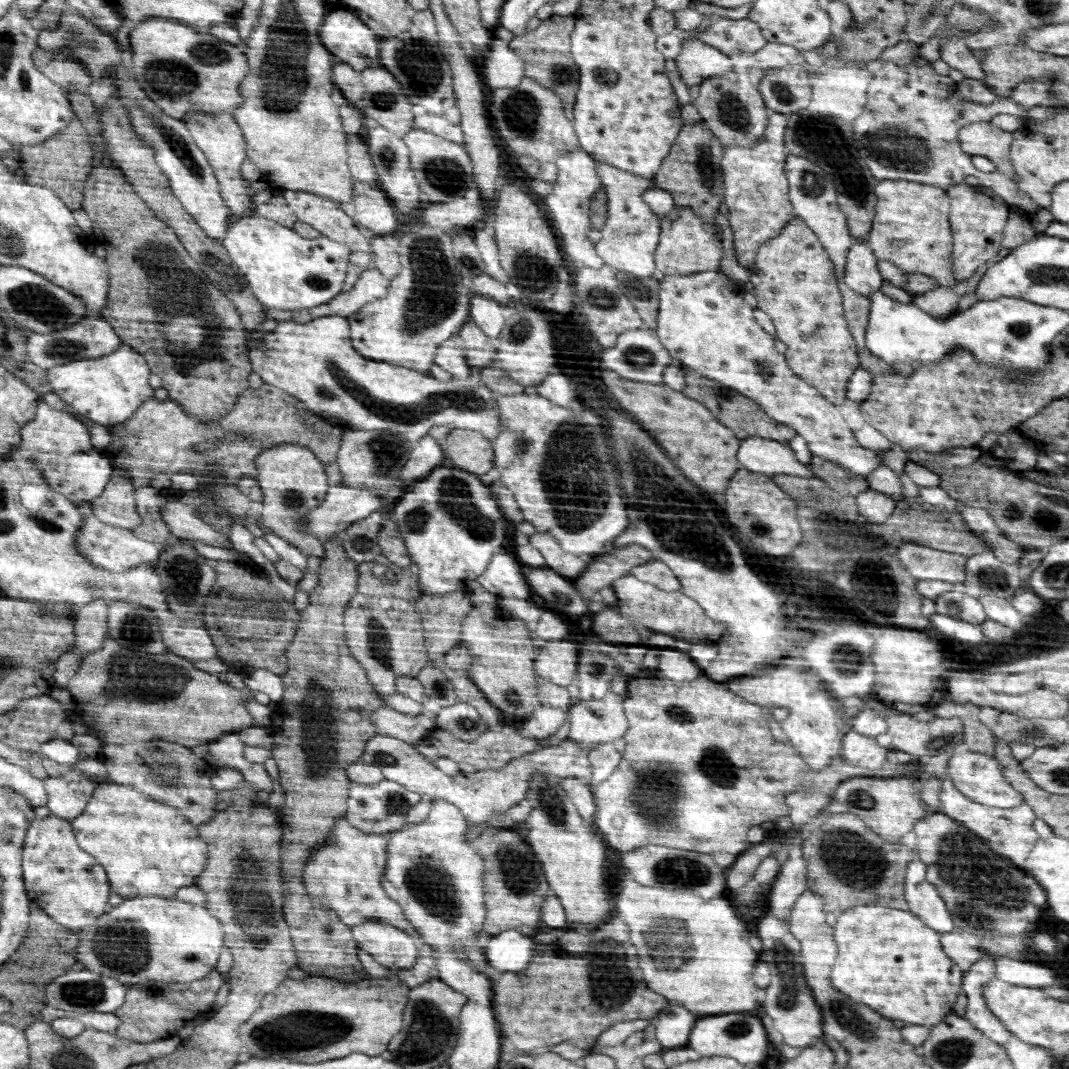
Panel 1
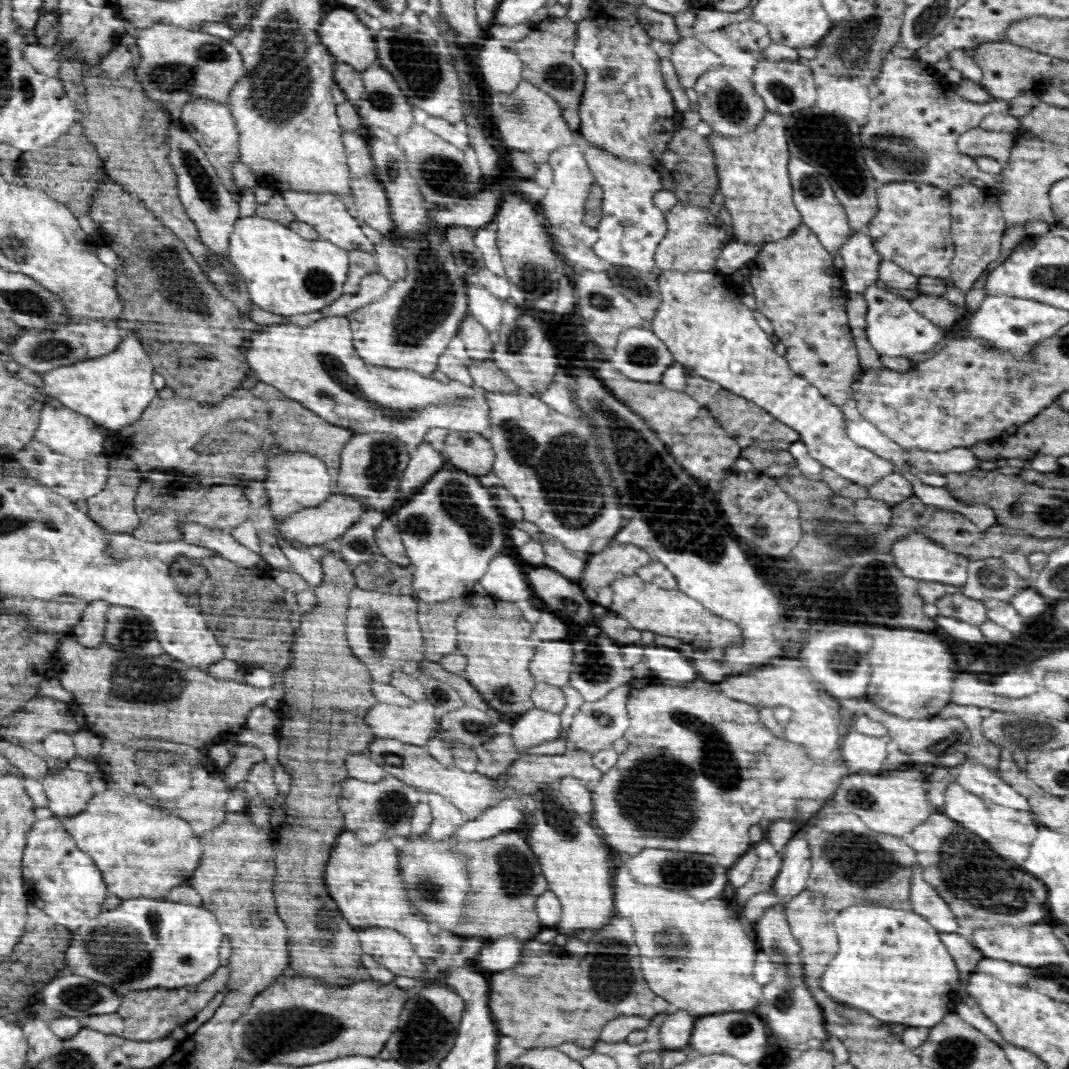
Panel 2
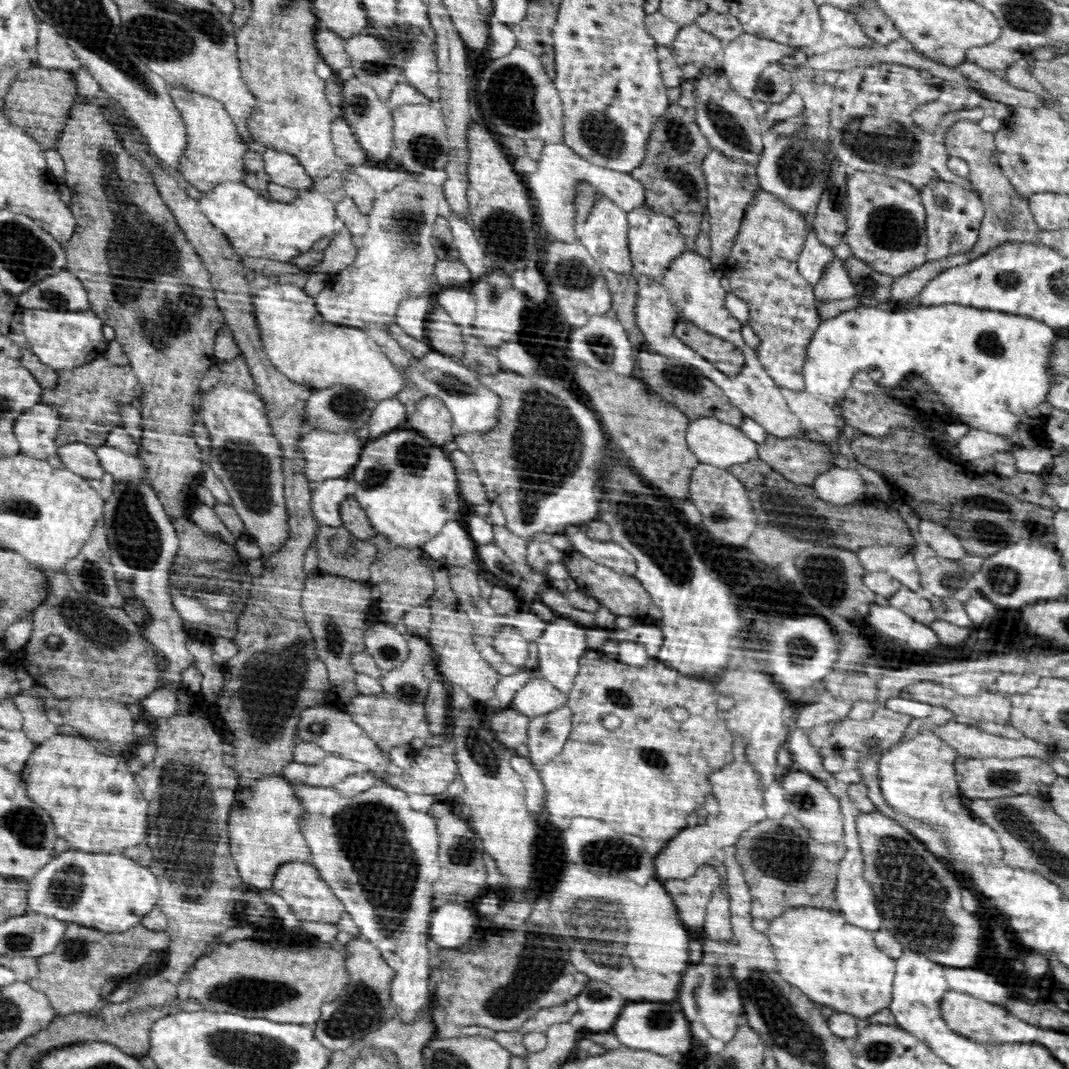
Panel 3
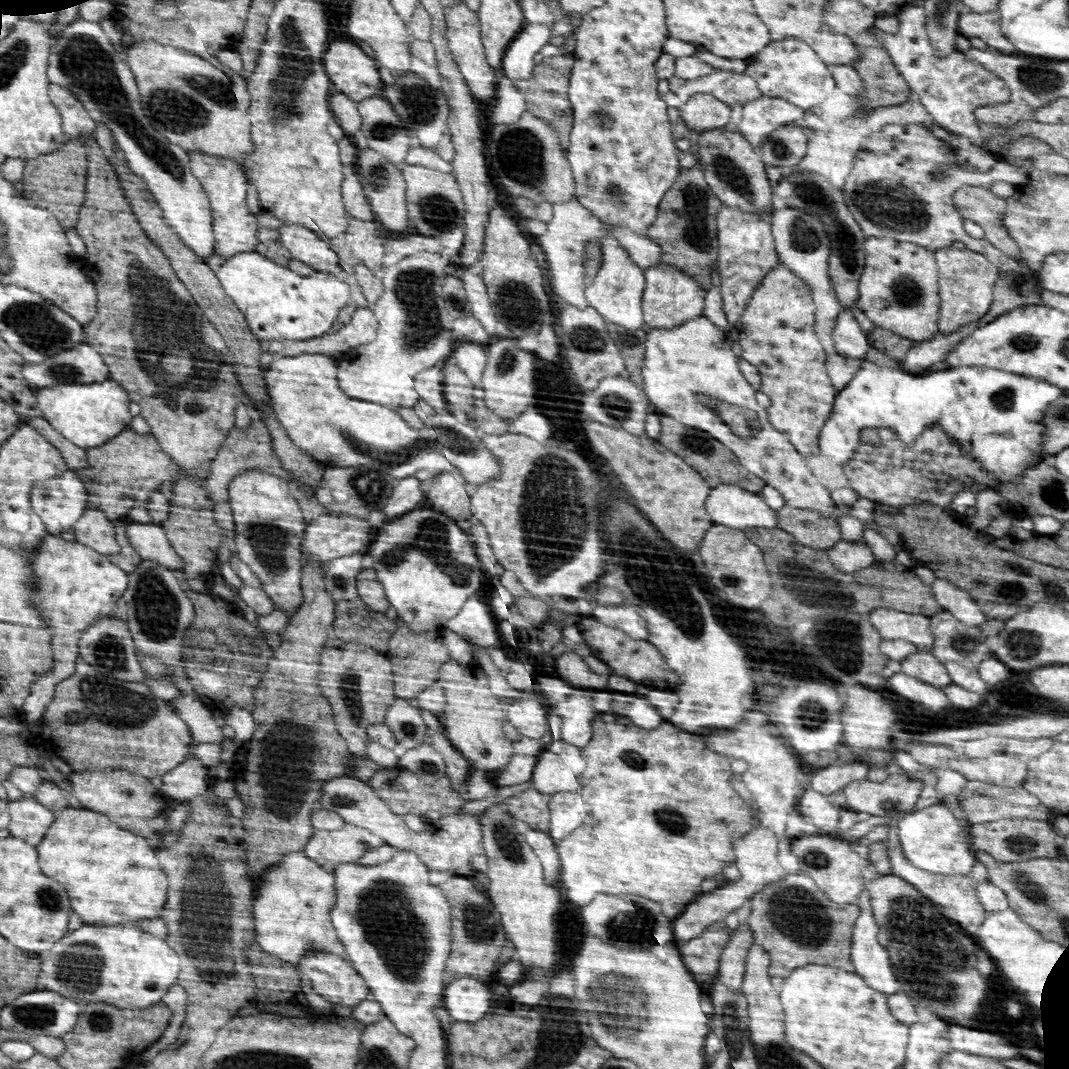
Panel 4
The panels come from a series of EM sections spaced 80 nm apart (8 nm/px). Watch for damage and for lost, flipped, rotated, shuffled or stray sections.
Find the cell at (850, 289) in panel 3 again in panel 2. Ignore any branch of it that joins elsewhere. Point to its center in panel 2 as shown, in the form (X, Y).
(861, 263)

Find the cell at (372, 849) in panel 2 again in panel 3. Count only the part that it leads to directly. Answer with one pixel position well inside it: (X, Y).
(266, 820)

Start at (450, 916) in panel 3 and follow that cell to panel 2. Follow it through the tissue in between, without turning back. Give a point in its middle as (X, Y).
(503, 955)

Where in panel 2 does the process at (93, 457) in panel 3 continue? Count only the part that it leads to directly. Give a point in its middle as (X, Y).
(114, 509)

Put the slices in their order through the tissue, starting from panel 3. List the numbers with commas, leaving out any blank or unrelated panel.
3, 4, 1, 2

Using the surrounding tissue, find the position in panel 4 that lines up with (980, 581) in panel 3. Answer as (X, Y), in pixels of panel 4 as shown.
(993, 643)

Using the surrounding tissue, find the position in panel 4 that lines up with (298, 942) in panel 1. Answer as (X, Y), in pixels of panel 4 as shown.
(251, 979)

